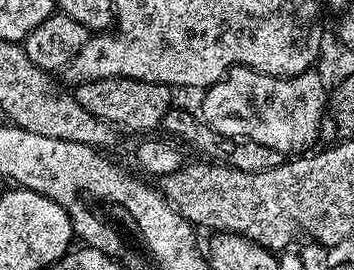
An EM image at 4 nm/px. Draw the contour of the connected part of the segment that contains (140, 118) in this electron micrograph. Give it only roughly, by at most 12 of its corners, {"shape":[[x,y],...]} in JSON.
{"shape":[[165,83],[76,84],[87,113],[128,131],[156,132],[175,103]]}

